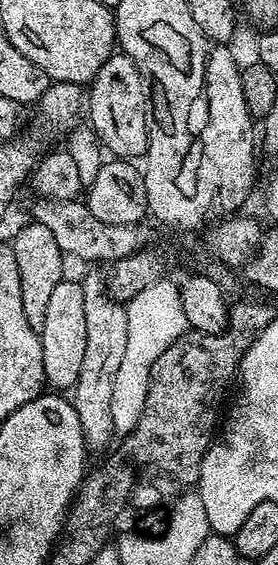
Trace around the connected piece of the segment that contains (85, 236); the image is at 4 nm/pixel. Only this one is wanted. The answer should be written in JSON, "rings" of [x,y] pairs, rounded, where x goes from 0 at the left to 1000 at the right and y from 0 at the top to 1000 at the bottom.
{"rings":[[[165,352],[129,354],[112,377],[122,396],[147,402],[176,402],[191,409],[191,423],[205,423],[205,437],[245,457],[288,455],[313,465],[356,465],[342,462],[385,462],[410,465],[450,458],[496,442],[532,439],[547,432],[543,412],[525,405],[525,396],[493,398],[410,398],[406,395],[363,395],[335,373],[295,354],[266,356],[176,356]]]}

